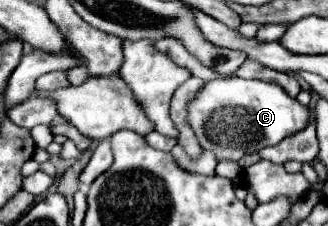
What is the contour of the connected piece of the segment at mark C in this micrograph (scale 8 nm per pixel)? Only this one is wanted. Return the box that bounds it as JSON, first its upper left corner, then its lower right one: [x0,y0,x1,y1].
[187,78,309,162]

